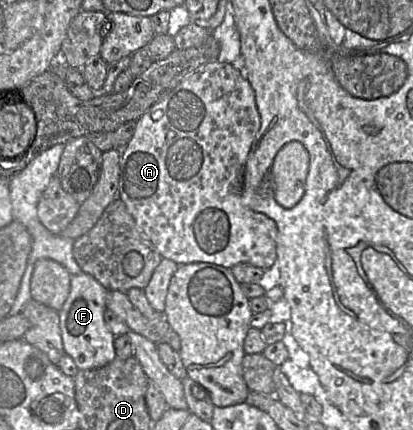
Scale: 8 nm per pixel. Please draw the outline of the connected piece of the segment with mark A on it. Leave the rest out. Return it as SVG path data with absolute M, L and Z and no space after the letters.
M219 61L206 64L187 76L137 121L132 139L121 150L118 197L125 203L137 227L152 242L163 258L170 259L178 265L208 262L228 269L237 264L250 264L264 271L275 263L278 232L276 222L265 214L256 212L244 204L246 161L260 126L261 117L256 106L255 92L252 86L232 65Z

